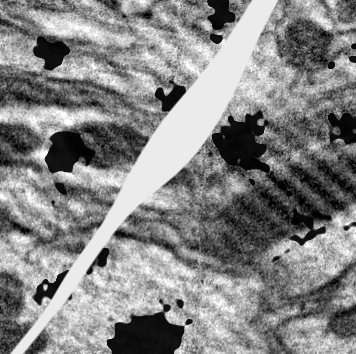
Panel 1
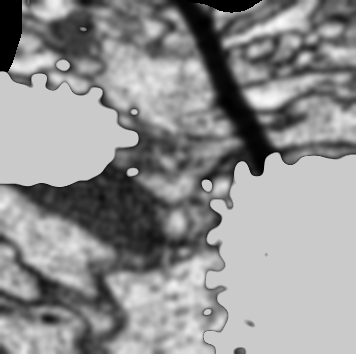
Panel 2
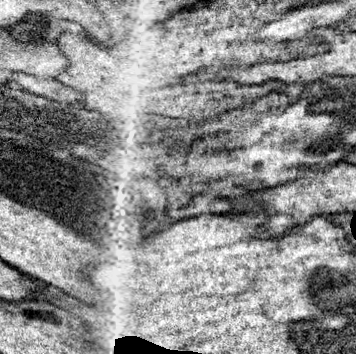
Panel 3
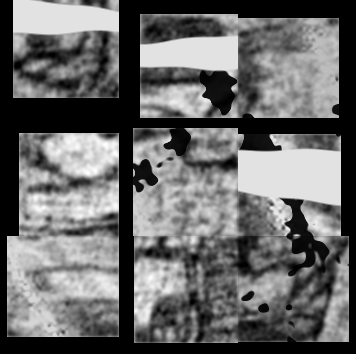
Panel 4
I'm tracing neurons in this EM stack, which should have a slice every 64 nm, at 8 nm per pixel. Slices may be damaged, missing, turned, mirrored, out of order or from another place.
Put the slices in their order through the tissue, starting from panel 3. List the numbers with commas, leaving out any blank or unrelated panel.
3, 2, 1, 4

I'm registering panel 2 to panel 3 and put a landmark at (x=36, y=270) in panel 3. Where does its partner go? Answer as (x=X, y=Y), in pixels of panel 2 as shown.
(x=57, y=275)

